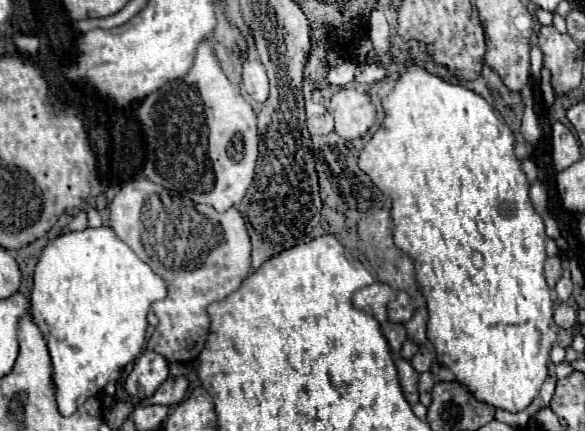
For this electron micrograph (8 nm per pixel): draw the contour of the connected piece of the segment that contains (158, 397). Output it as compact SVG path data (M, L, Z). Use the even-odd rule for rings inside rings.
M168 377L158 391L147 399L141 401L141 406L146 405L176 405L186 397L188 379L186 377Z

